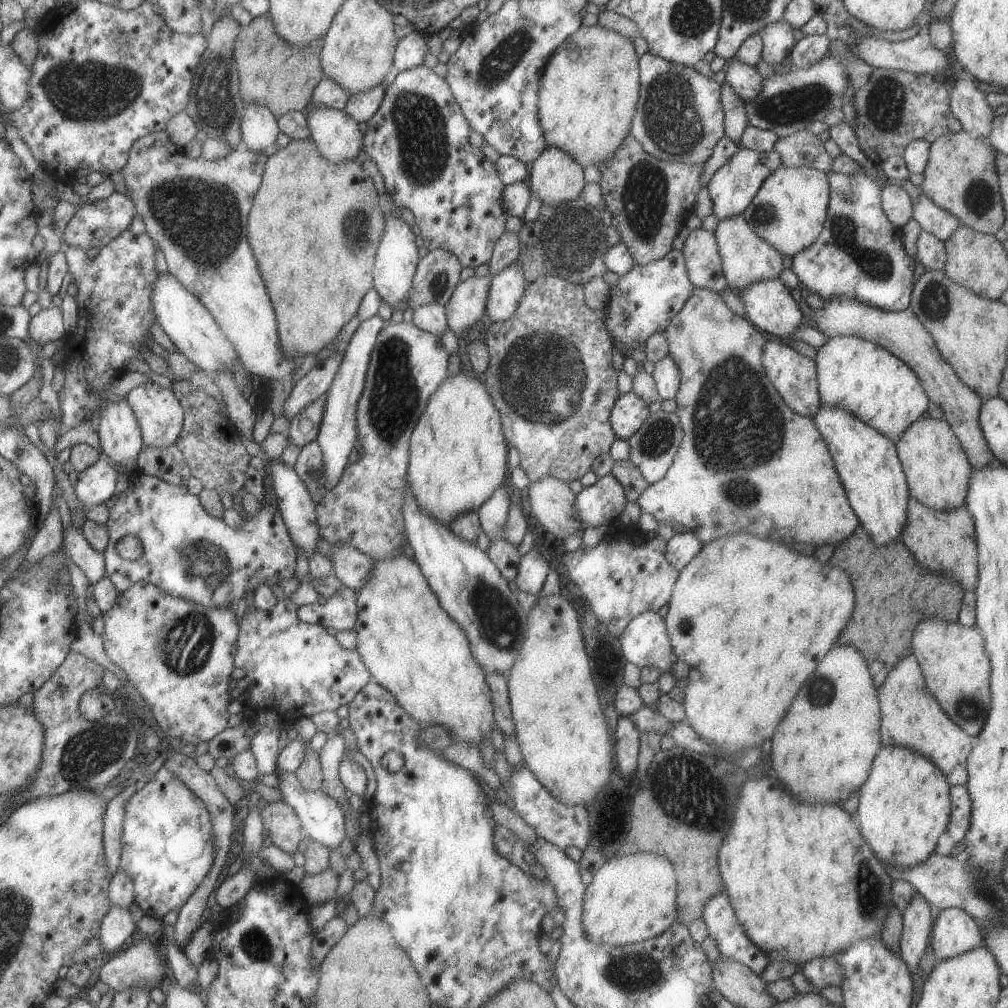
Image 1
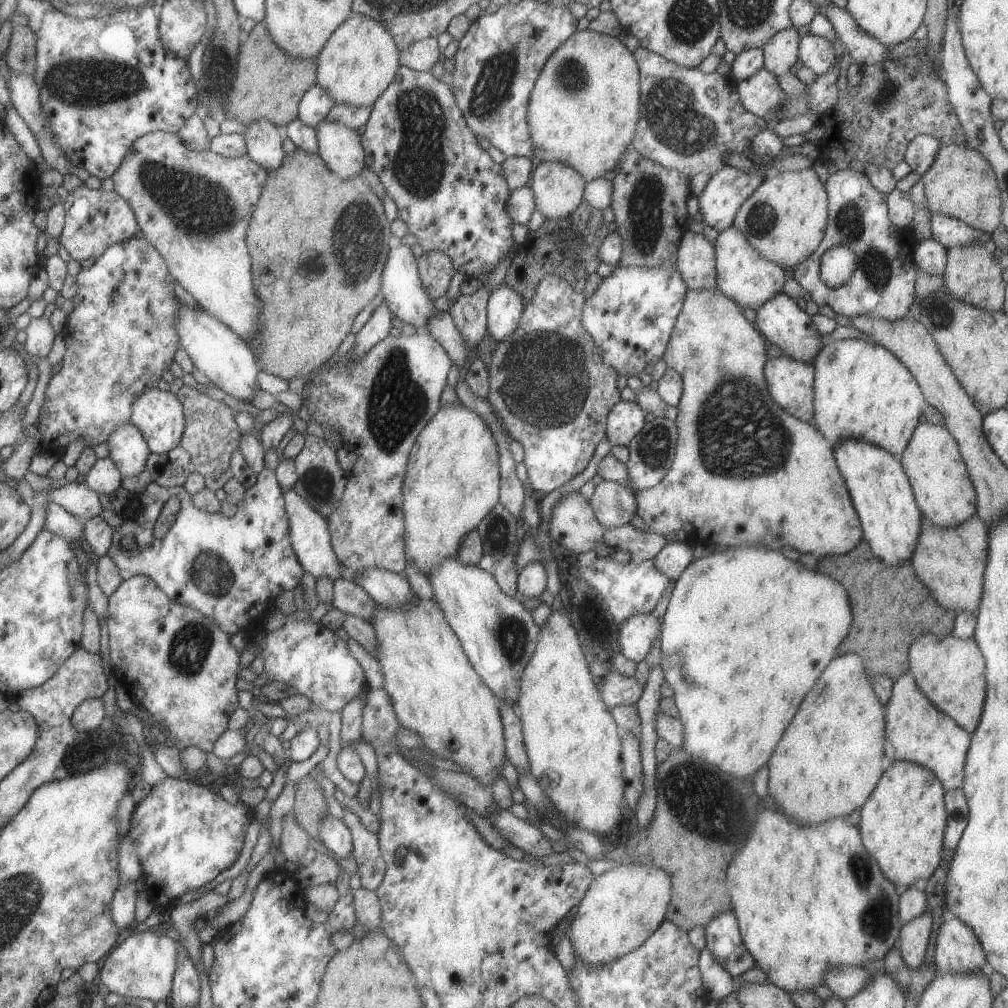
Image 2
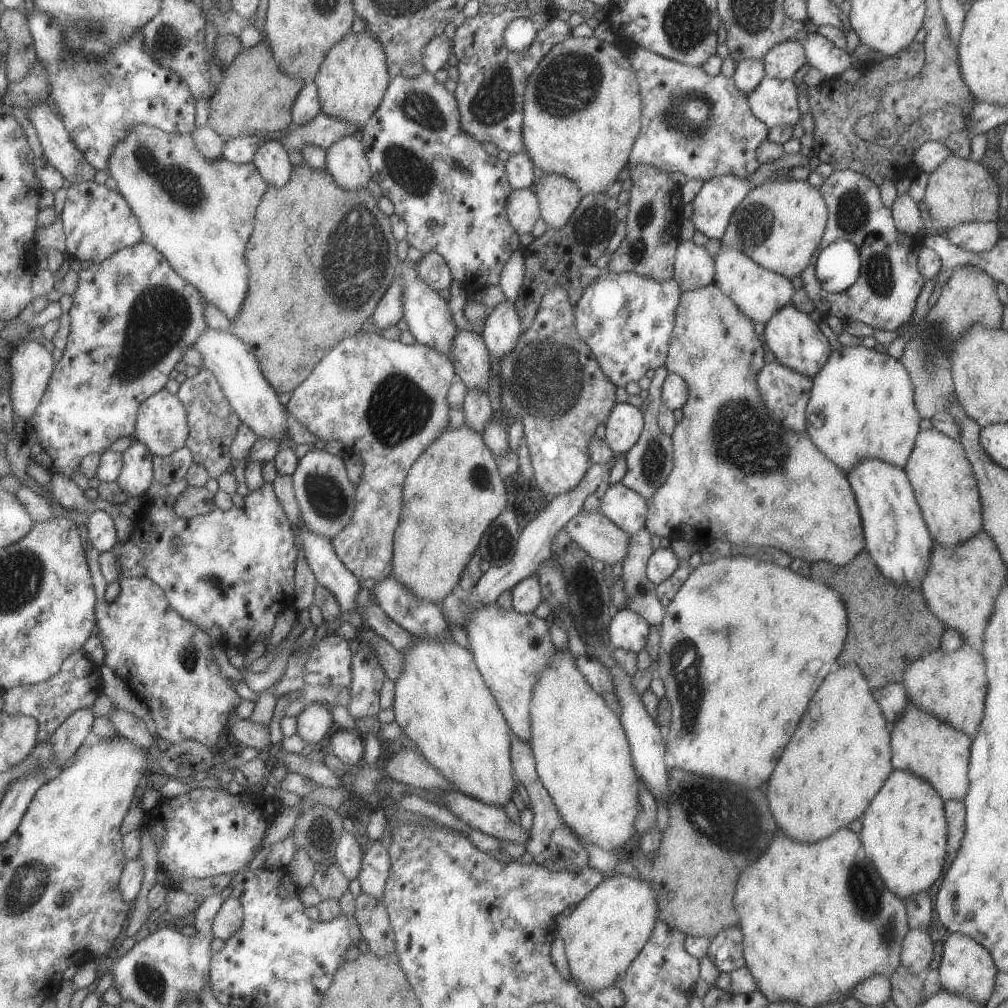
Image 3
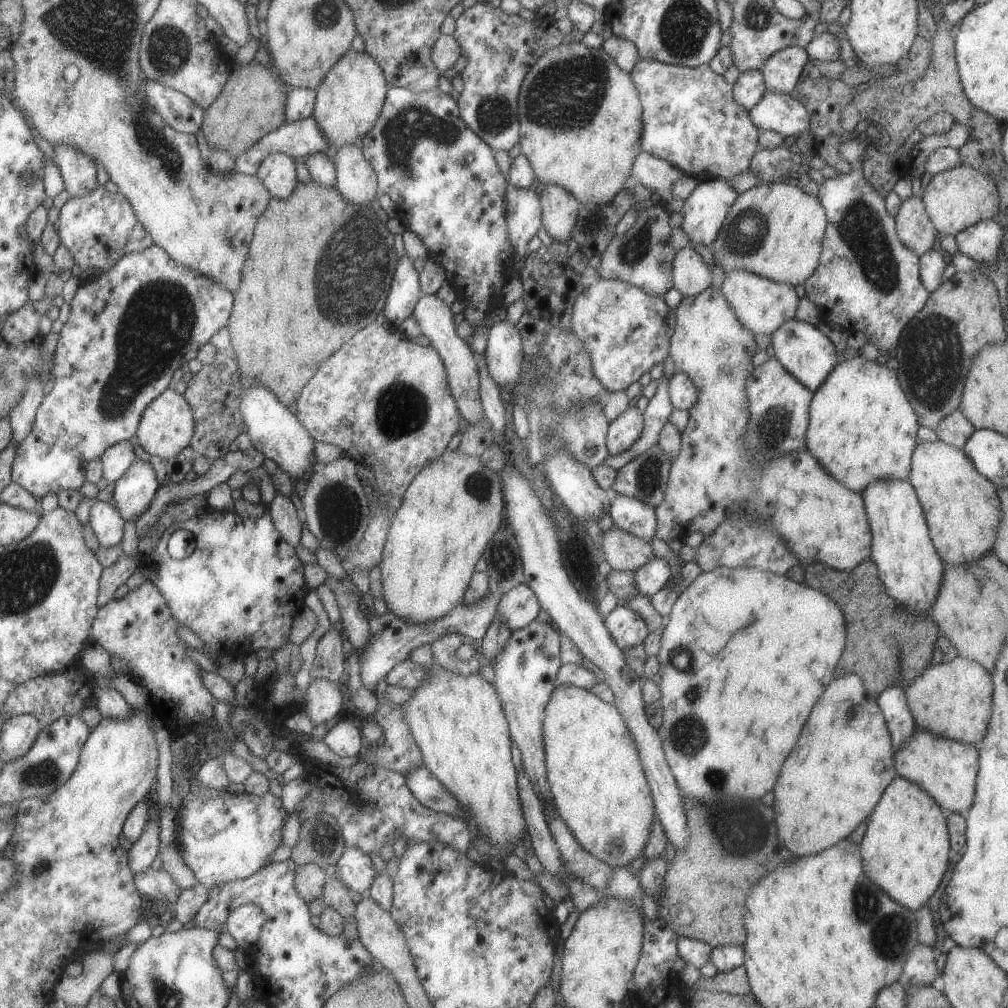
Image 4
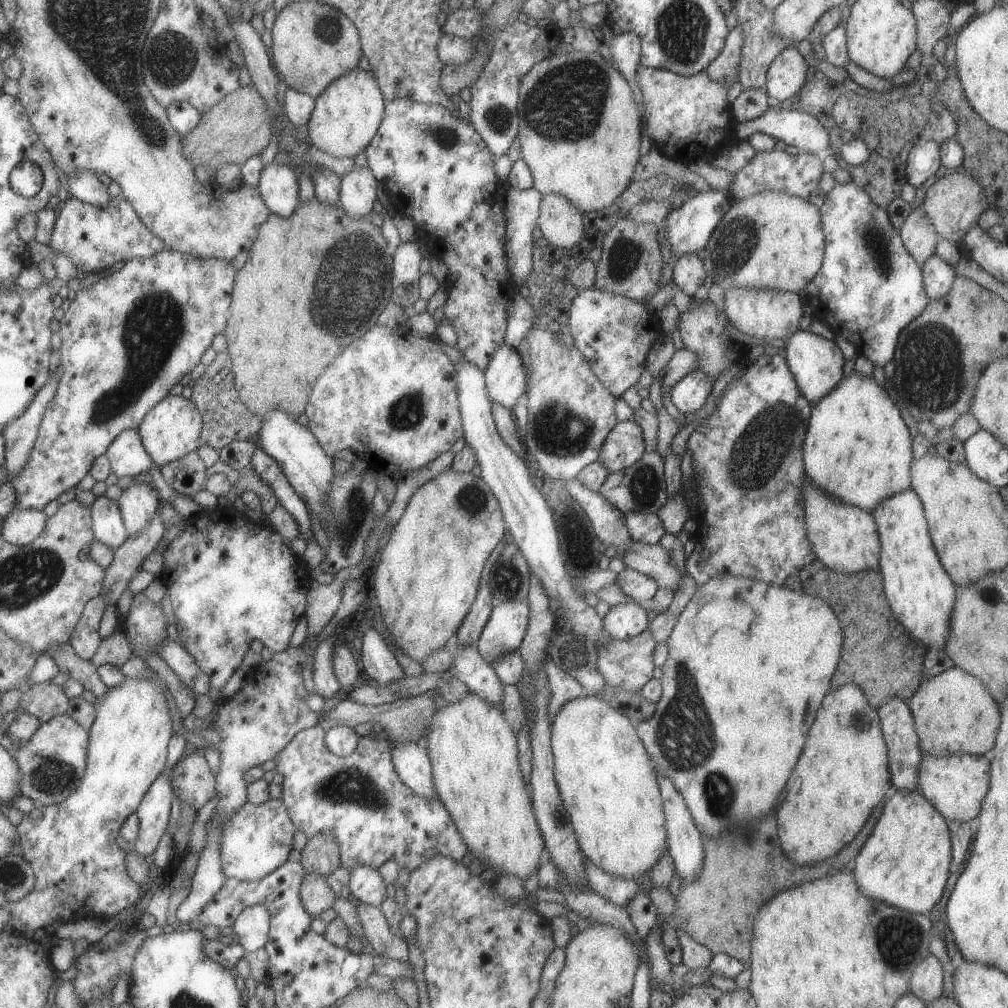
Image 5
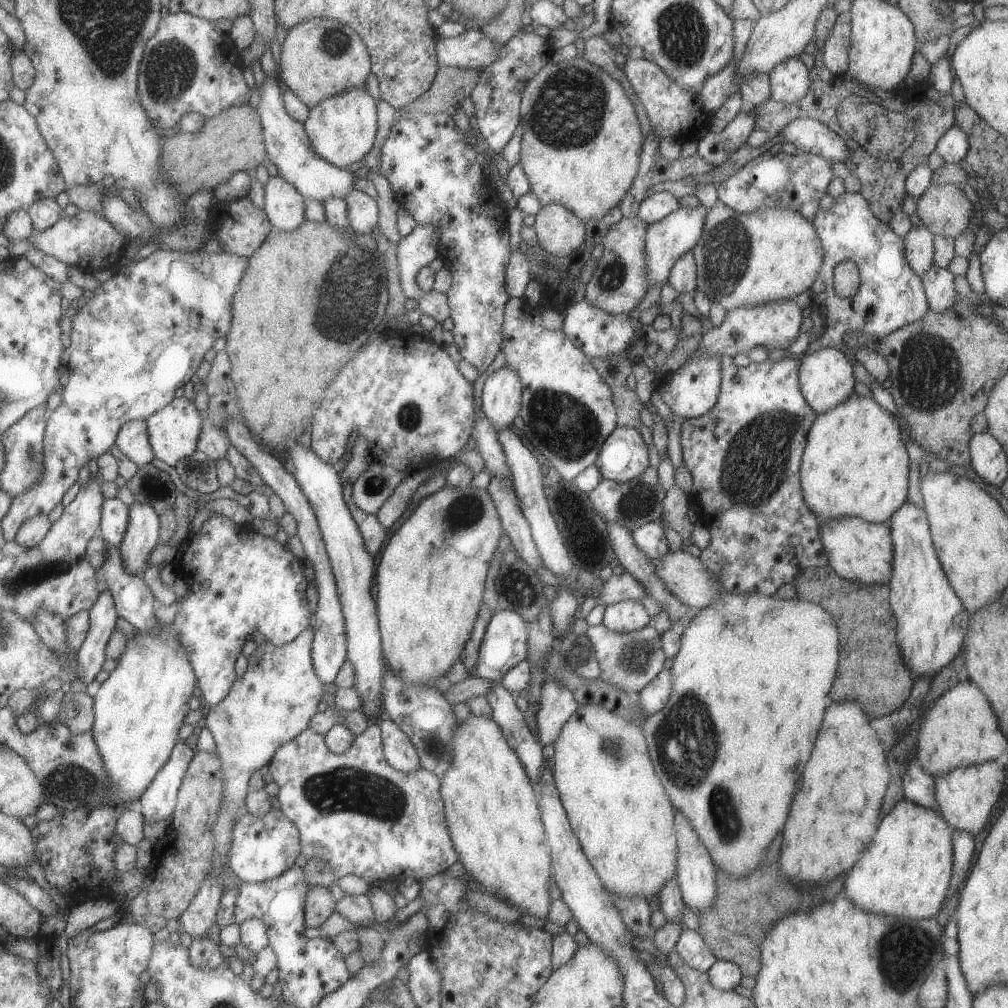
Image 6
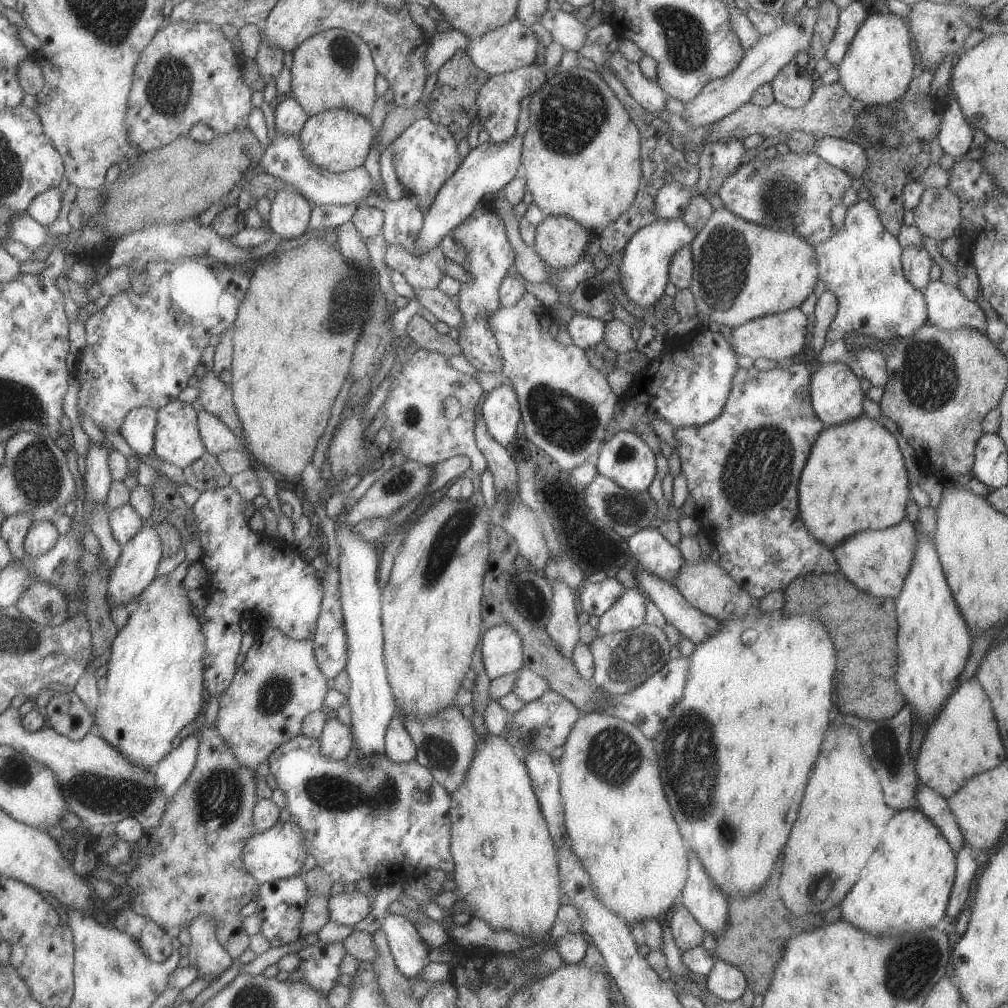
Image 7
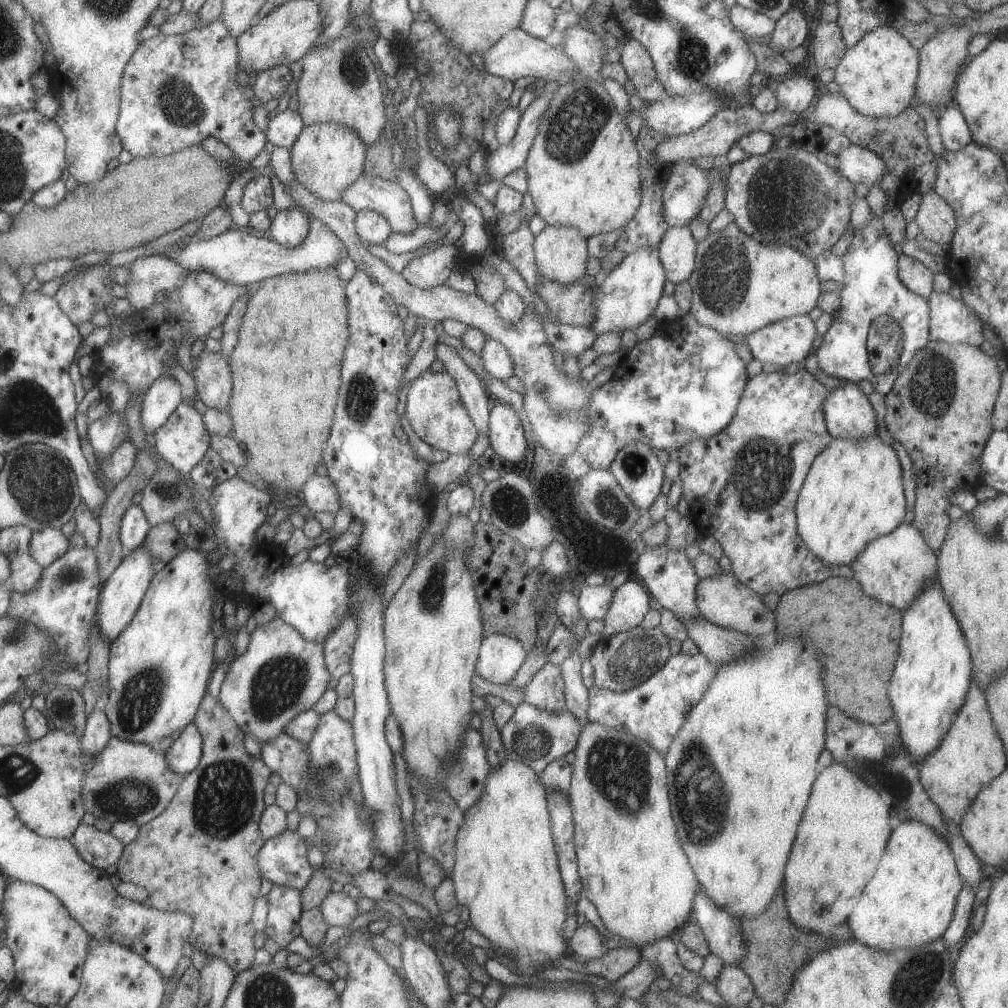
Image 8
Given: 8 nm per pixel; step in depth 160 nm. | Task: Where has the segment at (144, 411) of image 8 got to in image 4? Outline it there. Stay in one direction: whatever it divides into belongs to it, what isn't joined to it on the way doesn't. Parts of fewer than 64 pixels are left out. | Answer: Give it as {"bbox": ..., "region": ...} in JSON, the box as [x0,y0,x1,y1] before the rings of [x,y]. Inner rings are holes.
{"bbox":[100,440,136,485],"region":[[[128,440],[108,446],[100,456],[103,478],[109,485],[114,483],[120,476],[123,476],[123,473],[136,458],[133,453],[133,445]]]}

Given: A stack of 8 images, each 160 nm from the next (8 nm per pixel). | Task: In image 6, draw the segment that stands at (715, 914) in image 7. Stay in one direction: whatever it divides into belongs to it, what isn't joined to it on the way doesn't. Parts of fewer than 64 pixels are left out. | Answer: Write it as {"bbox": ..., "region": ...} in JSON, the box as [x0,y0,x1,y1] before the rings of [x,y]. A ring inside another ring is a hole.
{"bbox":[674,811,716,914],"region":[[[674,811],[674,827],[677,845],[676,874],[682,901],[690,910],[697,914],[712,908],[716,899],[715,871],[709,853],[699,840],[686,816],[679,811]]]}

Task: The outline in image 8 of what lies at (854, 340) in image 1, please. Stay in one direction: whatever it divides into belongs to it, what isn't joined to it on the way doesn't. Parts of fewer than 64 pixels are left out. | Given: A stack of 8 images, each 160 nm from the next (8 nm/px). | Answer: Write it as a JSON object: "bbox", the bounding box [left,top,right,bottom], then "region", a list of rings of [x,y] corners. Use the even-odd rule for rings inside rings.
{"bbox":[794,436,905,567],"region":[[[878,436],[859,441],[831,439],[813,459],[794,504],[799,538],[826,567],[849,567],[867,543],[903,521],[905,497],[895,451]]]}

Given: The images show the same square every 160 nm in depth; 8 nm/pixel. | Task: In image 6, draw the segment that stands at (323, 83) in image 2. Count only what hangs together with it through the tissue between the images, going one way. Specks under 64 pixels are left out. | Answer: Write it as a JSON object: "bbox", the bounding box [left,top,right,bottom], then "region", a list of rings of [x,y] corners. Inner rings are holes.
{"bbox":[302,89,377,169],"region":[[[347,89],[345,92],[327,97],[319,104],[311,107],[307,120],[302,124],[312,149],[329,164],[344,169],[353,162],[363,160],[365,154],[373,146],[377,123],[376,123],[376,102],[363,89]]]}

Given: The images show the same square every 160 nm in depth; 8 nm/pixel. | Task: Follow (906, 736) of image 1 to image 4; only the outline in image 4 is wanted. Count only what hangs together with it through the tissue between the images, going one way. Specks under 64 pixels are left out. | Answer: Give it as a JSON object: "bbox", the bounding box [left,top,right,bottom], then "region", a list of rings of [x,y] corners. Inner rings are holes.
{"bbox":[893,729,978,818],"region":[[[923,729],[914,730],[914,735],[893,757],[896,774],[905,777],[913,784],[919,785],[943,810],[944,813],[957,813],[966,818],[969,807],[974,799],[975,777],[978,771],[978,748],[951,739],[933,736]]]}

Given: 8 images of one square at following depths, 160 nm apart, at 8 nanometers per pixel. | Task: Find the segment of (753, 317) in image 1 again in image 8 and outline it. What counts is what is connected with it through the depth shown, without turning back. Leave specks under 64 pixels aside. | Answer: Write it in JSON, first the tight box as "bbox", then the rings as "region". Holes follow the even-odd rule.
{"bbox":[822,381,877,441],"region":[[[849,381],[841,383],[842,388],[837,388],[828,393],[822,404],[827,432],[833,439],[855,439],[856,441],[877,436],[875,411],[867,401],[867,397],[857,389],[856,383]]]}

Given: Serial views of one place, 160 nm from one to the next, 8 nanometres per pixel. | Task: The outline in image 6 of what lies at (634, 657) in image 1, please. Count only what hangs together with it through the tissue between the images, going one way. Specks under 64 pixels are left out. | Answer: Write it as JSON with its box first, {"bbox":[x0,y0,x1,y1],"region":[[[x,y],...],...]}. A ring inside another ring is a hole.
{"bbox":[602,599,650,633],"region":[[[629,599],[607,605],[602,623],[609,631],[626,633],[643,628],[649,624],[650,619],[640,600]]]}

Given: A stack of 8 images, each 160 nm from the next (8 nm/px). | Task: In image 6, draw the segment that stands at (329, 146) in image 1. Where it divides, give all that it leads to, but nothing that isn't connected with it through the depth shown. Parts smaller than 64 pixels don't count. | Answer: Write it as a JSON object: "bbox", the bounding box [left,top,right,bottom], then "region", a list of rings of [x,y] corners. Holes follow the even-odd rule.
{"bbox":[346,185,378,235],"region":[[[357,185],[346,194],[347,216],[351,230],[360,235],[371,234],[378,219],[378,206],[376,200],[366,193],[359,191]]]}

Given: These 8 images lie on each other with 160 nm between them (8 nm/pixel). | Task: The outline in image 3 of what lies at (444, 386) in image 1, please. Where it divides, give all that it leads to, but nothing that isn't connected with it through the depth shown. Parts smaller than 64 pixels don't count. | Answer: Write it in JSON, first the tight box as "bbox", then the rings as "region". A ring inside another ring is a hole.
{"bbox":[391,423,505,606],"region":[[[464,423],[458,428],[448,425],[441,436],[423,448],[407,470],[402,485],[400,518],[393,534],[391,573],[401,586],[407,586],[413,596],[440,606],[443,598],[459,583],[459,576],[475,548],[478,548],[485,528],[505,509],[504,480],[499,476],[494,458],[479,432],[473,432],[473,428]]]}

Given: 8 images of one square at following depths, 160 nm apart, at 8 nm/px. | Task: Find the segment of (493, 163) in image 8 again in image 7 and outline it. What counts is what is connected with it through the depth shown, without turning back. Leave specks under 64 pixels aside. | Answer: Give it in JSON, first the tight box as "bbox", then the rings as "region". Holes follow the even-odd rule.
{"bbox":[414,135,523,255],"region":[[[513,135],[505,142],[494,143],[489,140],[477,144],[459,163],[455,172],[447,178],[436,192],[429,208],[423,213],[422,227],[414,242],[415,255],[438,247],[443,235],[451,234],[451,230],[467,219],[474,208],[481,202],[486,192],[496,195],[513,177],[519,175],[521,168],[521,151],[523,135]]]}

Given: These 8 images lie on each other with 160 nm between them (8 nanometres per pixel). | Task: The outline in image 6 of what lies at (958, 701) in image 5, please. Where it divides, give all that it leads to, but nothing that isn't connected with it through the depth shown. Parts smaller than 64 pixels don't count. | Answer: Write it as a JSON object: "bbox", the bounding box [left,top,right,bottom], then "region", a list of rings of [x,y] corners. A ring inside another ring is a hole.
{"bbox":[915,680,1006,776],"region":[[[970,680],[959,682],[945,691],[931,707],[924,708],[925,717],[919,721],[915,758],[923,772],[933,776],[946,775],[951,769],[995,760],[1005,752],[1006,738],[998,729],[993,709]]]}

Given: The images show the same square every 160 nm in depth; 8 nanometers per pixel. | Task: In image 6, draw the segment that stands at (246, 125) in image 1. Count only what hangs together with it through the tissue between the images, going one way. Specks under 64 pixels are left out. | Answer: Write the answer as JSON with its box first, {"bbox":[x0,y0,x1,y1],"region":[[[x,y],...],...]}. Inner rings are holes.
{"bbox":[264,175,303,231],"region":[[[279,175],[269,176],[264,188],[264,208],[271,226],[280,231],[295,230],[303,221],[302,194]]]}

